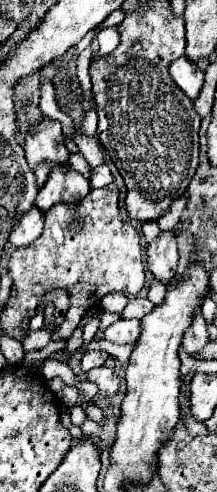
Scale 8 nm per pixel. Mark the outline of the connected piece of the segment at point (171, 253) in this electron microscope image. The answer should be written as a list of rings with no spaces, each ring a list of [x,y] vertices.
[[[175,231],[159,233],[159,237],[147,247],[147,269],[149,273],[161,281],[169,283],[175,277],[177,271],[177,241],[175,241]]]

